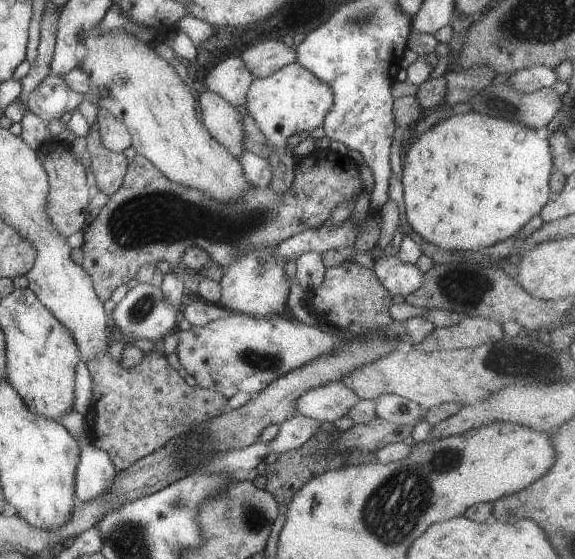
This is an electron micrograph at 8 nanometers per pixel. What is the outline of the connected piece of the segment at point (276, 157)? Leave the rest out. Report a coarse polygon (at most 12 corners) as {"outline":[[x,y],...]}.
{"outline":[[296,62],[249,85],[241,110],[272,148],[269,187],[287,193],[285,139],[322,126],[329,85]]}

